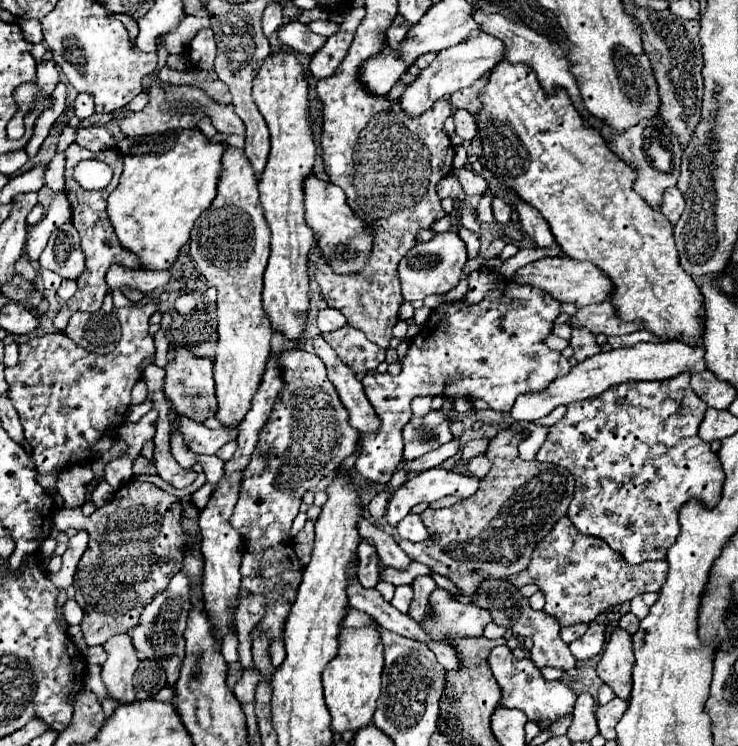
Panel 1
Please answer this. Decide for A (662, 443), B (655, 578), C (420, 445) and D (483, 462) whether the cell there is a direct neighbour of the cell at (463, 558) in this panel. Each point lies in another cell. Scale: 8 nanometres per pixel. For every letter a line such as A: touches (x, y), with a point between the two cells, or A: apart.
A: touches (569, 472)
B: touches (536, 545)
C: apart
D: touches (491, 465)

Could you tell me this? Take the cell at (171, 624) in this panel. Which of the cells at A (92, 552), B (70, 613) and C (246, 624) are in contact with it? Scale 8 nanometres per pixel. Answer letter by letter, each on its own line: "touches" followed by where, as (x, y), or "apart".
A: touches (153, 599)
B: apart
C: apart

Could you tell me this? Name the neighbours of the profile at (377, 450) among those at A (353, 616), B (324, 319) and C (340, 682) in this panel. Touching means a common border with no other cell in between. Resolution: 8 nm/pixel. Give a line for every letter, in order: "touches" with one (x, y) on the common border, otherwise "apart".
A: apart
B: apart
C: apart

